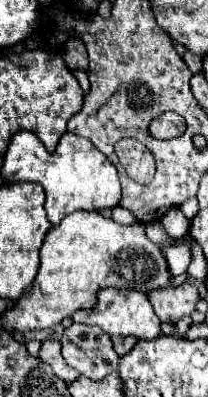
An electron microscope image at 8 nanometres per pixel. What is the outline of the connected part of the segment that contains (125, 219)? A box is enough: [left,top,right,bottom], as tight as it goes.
[112,207,138,225]

